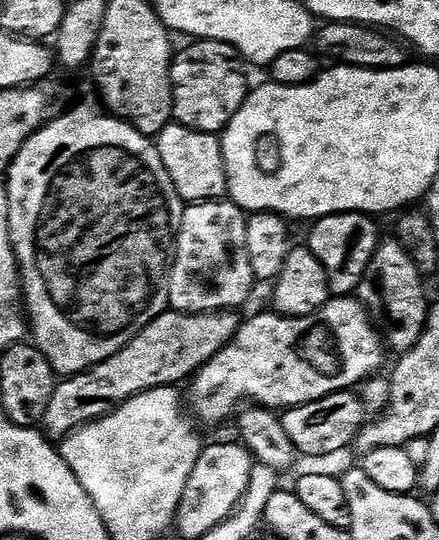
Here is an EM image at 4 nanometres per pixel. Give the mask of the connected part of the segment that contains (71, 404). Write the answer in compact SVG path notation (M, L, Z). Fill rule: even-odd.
M166 310L161 312L151 322L147 322L147 326L143 326L143 330L139 330L139 334L135 334L135 338L131 338L131 342L127 342L127 346L123 346L123 350L111 354L111 358L107 358L79 374L64 377L58 383L51 394L51 402L47 402L43 421L44 435L50 441L60 442L78 428L82 428L83 425L100 420L102 416L107 415L108 412L120 406L123 401L130 400L133 396L143 394L147 390L180 385L180 380L188 381L197 375L197 371L202 366L211 362L211 358L215 358L215 354L219 354L219 350L226 348L235 338L235 334L241 329L243 323L242 317L237 316L240 315L233 310L224 312Z

